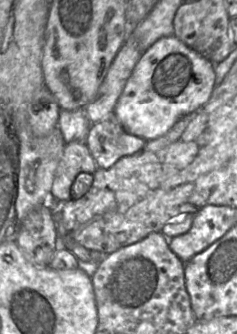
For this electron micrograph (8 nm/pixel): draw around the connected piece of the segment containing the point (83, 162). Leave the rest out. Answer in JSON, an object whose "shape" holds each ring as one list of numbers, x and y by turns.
{"shape":[[85,141,65,144,62,158,50,190,55,200,66,202,71,199,71,187,80,173,94,174,97,165]]}

